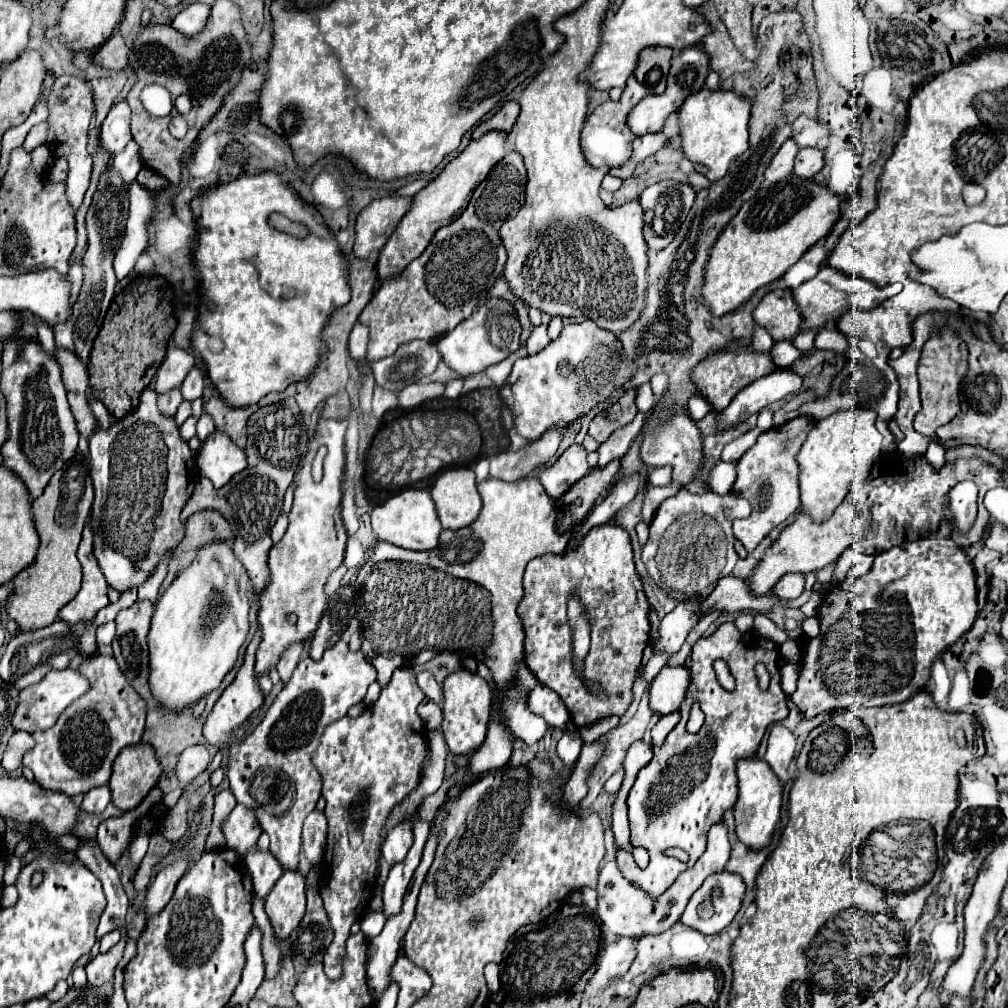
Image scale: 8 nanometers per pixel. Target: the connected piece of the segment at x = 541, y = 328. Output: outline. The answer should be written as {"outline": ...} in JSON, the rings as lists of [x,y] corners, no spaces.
{"outline":[[[538,325],[538,327],[532,331],[532,335],[530,335],[528,343],[526,343],[526,351],[528,351],[528,355],[536,355],[536,353],[540,353],[548,343],[550,343],[550,337],[548,337],[548,333],[546,333],[546,325]]]}

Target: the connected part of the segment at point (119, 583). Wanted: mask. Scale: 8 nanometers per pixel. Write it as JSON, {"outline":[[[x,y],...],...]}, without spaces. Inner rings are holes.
{"outline":[[[148,385],[140,393],[138,405],[124,419],[110,415],[108,429],[102,429],[98,423],[90,435],[90,477],[96,495],[90,513],[94,531],[94,555],[108,585],[118,593],[126,593],[144,585],[158,563],[174,551],[186,531],[186,523],[180,519],[180,513],[192,497],[196,483],[200,481],[194,457],[196,453],[180,437],[180,429],[174,417],[162,415],[156,401],[158,393],[152,385]]]}

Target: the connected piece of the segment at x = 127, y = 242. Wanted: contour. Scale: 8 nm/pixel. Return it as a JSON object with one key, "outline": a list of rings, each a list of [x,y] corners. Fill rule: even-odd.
{"outline":[[[132,183],[128,189],[128,221],[126,231],[122,237],[120,247],[114,255],[114,271],[116,279],[124,279],[136,265],[136,259],[146,251],[148,247],[148,227],[154,217],[154,195],[150,191],[144,191],[138,183]]]}

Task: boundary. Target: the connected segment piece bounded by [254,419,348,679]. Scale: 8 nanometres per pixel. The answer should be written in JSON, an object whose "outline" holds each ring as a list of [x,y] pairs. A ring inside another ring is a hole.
{"outline":[[[320,419],[314,439],[310,441],[310,451],[304,457],[304,463],[296,475],[296,489],[294,489],[294,505],[290,511],[290,525],[286,535],[270,549],[268,555],[268,569],[270,569],[270,583],[262,591],[260,611],[258,611],[258,625],[262,633],[262,641],[256,649],[256,663],[254,675],[262,679],[262,675],[276,669],[278,661],[286,653],[292,643],[308,641],[322,617],[326,607],[328,595],[324,591],[330,575],[342,565],[344,549],[346,549],[346,527],[342,523],[342,477],[346,469],[346,451],[344,451],[344,433],[346,421],[326,421]],[[324,445],[328,455],[324,459],[324,477],[320,483],[312,479],[310,467],[316,449]],[[296,613],[298,621],[290,623],[288,617]]]}

